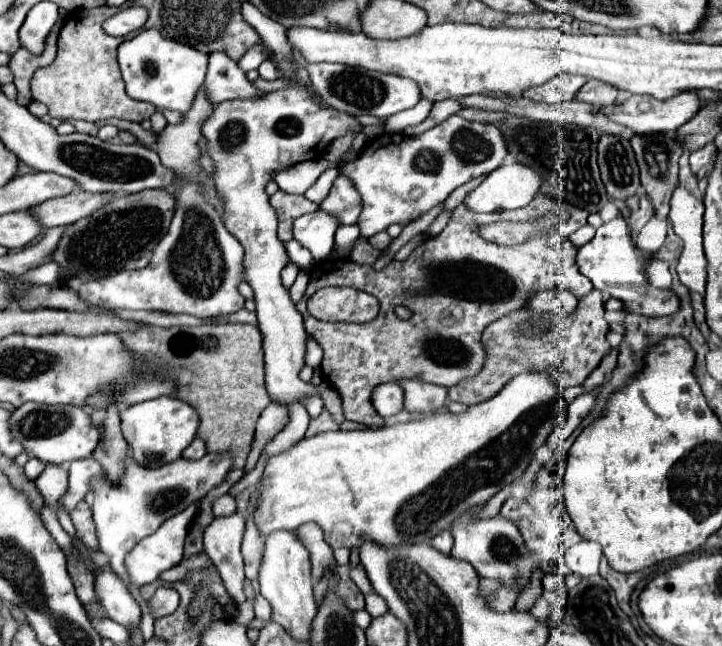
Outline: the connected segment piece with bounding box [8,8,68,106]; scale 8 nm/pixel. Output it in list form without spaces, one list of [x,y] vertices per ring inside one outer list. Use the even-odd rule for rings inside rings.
[[[60,8],[58,10],[58,20],[54,24],[54,28],[50,30],[48,38],[46,38],[46,48],[40,56],[34,56],[32,52],[28,52],[26,48],[18,48],[18,52],[12,56],[10,60],[10,68],[14,72],[14,84],[18,88],[18,104],[22,106],[28,106],[32,102],[32,96],[30,96],[30,78],[34,74],[36,68],[40,66],[48,66],[50,62],[54,62],[56,58],[56,38],[58,38],[58,32],[66,20],[66,10]]]

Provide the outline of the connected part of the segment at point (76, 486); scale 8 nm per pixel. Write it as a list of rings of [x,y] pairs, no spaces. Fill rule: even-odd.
[[[90,456],[86,460],[74,460],[68,470],[68,490],[62,496],[62,506],[72,512],[90,492],[94,478],[104,478],[104,468]]]

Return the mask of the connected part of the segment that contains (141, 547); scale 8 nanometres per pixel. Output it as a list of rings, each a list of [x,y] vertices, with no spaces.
[[[192,504],[188,506],[184,512],[180,512],[178,516],[172,516],[170,520],[166,520],[166,524],[162,524],[162,528],[158,528],[158,532],[142,538],[134,549],[129,552],[125,558],[125,566],[130,580],[141,587],[152,583],[164,570],[174,568],[180,560],[182,560],[182,548],[184,548],[184,538],[188,534],[188,526],[194,520],[194,516],[198,514],[198,506]]]

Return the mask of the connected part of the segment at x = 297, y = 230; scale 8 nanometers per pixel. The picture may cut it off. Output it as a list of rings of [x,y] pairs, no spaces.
[[[318,208],[316,212],[300,216],[294,222],[294,238],[312,252],[316,262],[320,262],[328,258],[334,246],[334,232],[338,226],[340,224],[338,220],[334,220],[334,216]]]

